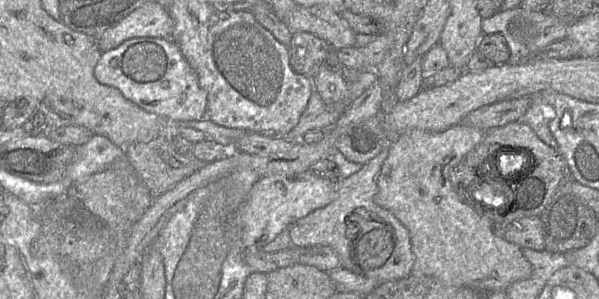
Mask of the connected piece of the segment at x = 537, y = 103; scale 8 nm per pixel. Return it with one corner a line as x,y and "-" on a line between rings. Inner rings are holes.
534,94
531,105
521,121
527,124
545,144
557,149
557,142
549,129
549,121
554,117
554,108
544,102
541,94

